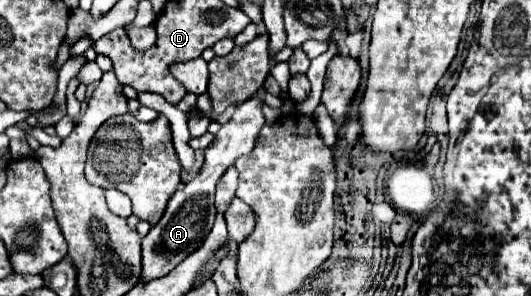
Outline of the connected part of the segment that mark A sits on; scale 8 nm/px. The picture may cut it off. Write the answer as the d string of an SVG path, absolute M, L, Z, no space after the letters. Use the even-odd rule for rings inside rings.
M259 98L239 104L235 114L231 116L231 120L227 124L223 124L217 134L213 134L215 138L205 148L205 160L203 160L199 174L171 196L163 218L143 238L143 276L141 276L141 280L153 280L153 278L165 276L181 260L185 260L185 256L189 256L191 252L195 252L201 246L201 242L213 228L213 220L215 220L215 184L225 174L225 170L235 164L235 160L239 156L245 156L253 150L259 130L265 124L261 106L263 106L263 102Z

